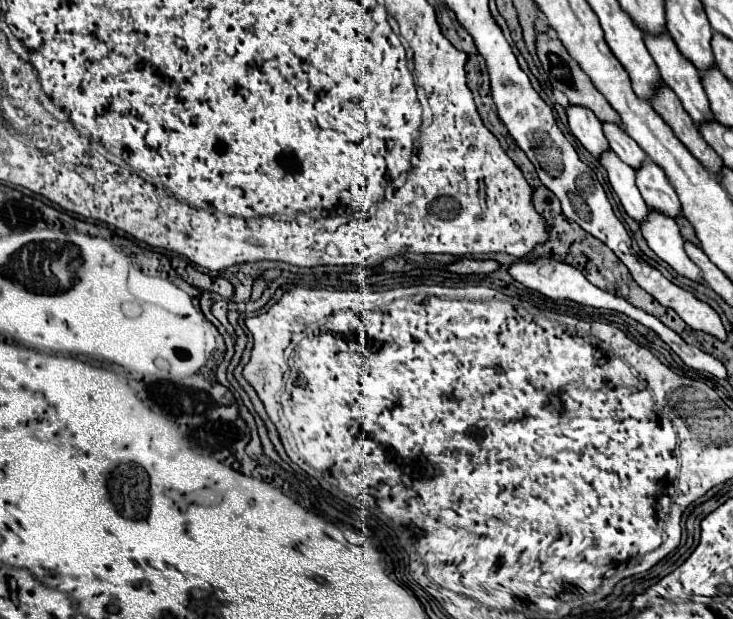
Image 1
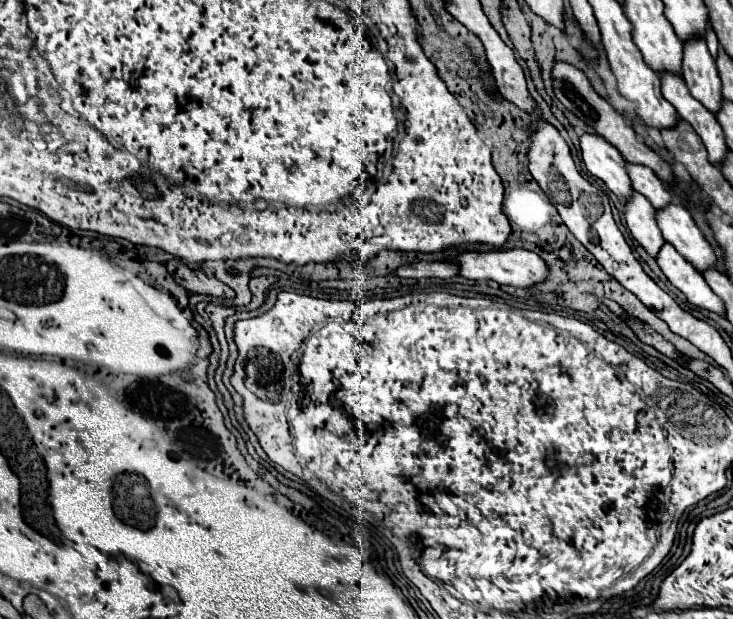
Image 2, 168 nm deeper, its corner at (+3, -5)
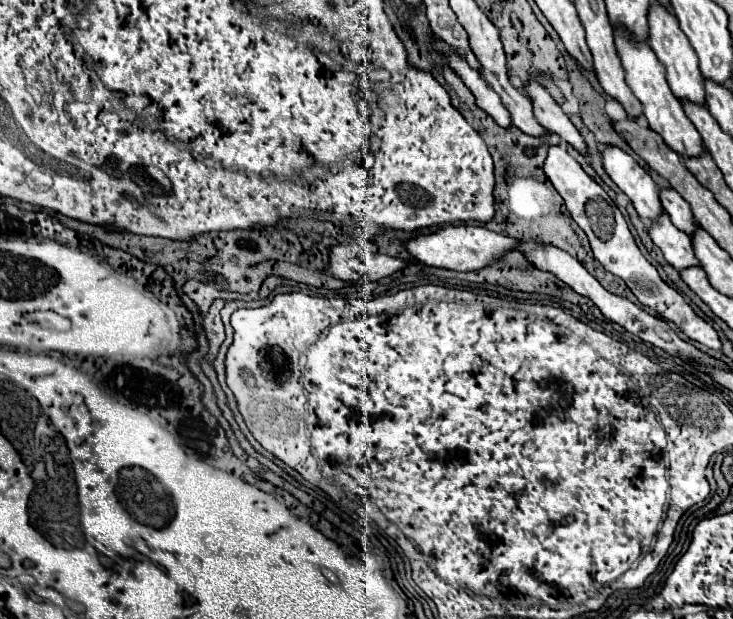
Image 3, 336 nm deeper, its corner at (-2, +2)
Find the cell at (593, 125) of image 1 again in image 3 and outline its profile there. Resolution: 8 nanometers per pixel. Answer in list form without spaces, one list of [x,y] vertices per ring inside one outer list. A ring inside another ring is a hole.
[[[608,144],[600,150],[600,158],[606,174],[632,200],[642,220],[652,220],[662,212],[654,180],[630,154]]]

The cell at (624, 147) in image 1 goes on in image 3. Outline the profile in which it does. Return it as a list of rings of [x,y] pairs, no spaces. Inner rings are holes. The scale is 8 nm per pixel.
[[[660,188],[660,200],[662,200],[662,208],[670,214],[670,220],[676,228],[680,228],[686,234],[694,230],[696,220],[690,212],[690,206],[674,188]]]

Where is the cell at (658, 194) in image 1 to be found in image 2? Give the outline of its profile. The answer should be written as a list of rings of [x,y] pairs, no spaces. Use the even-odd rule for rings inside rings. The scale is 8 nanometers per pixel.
[[[671,203],[665,207],[665,211],[657,211],[657,223],[665,241],[671,243],[685,259],[689,259],[699,273],[717,267],[715,251],[683,205]]]

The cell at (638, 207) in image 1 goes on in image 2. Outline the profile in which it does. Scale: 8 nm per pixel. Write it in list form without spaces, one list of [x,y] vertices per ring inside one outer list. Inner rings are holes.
[[[633,193],[633,199],[625,203],[625,217],[627,217],[627,227],[633,233],[633,237],[639,241],[639,245],[651,257],[657,257],[659,249],[665,245],[665,239],[661,235],[661,229],[657,227],[653,205],[641,193]]]

